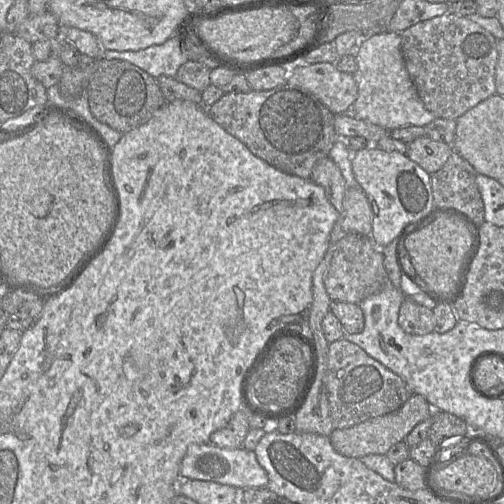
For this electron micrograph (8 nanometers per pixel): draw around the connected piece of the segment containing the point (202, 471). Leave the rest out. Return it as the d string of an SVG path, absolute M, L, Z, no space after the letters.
M210 442L189 447L180 466L180 478L213 481L240 489L267 487L268 475L257 461L254 451L222 448Z

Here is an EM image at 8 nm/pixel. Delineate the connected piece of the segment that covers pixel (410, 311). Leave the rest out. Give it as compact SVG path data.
M405 297L399 309L398 324L408 334L428 334L433 331L433 312L410 297Z

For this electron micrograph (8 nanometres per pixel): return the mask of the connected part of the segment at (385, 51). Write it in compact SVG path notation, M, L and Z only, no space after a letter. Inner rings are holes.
M400 33L375 34L362 42L355 56L357 68L353 73L358 94L345 112L356 119L371 122L390 131L401 127L425 126L437 118L432 111L425 108L409 76L401 52Z

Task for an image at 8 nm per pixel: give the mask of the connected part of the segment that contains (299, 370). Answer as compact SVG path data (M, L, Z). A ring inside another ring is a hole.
M283 331L272 338L245 378L249 400L273 413L295 408L308 391L315 371L315 353L298 332Z

